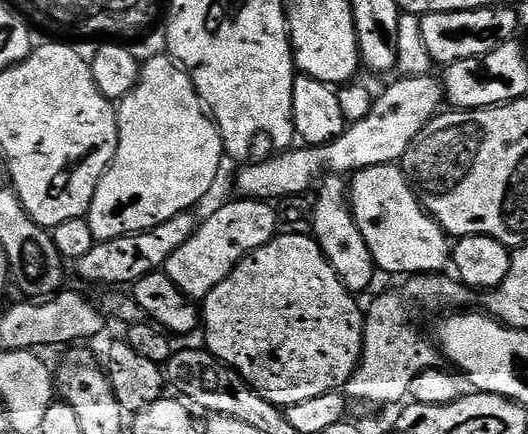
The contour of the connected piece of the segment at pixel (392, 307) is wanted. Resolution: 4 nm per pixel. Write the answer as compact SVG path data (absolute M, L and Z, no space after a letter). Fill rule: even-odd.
M376 297L370 309L367 307L364 312L362 357L358 360L358 368L344 386L345 395L351 401L359 400L374 408L382 408L385 404L401 405L410 395L412 378L439 363L439 349L430 344L425 344L421 334L410 328L410 308L404 297Z

